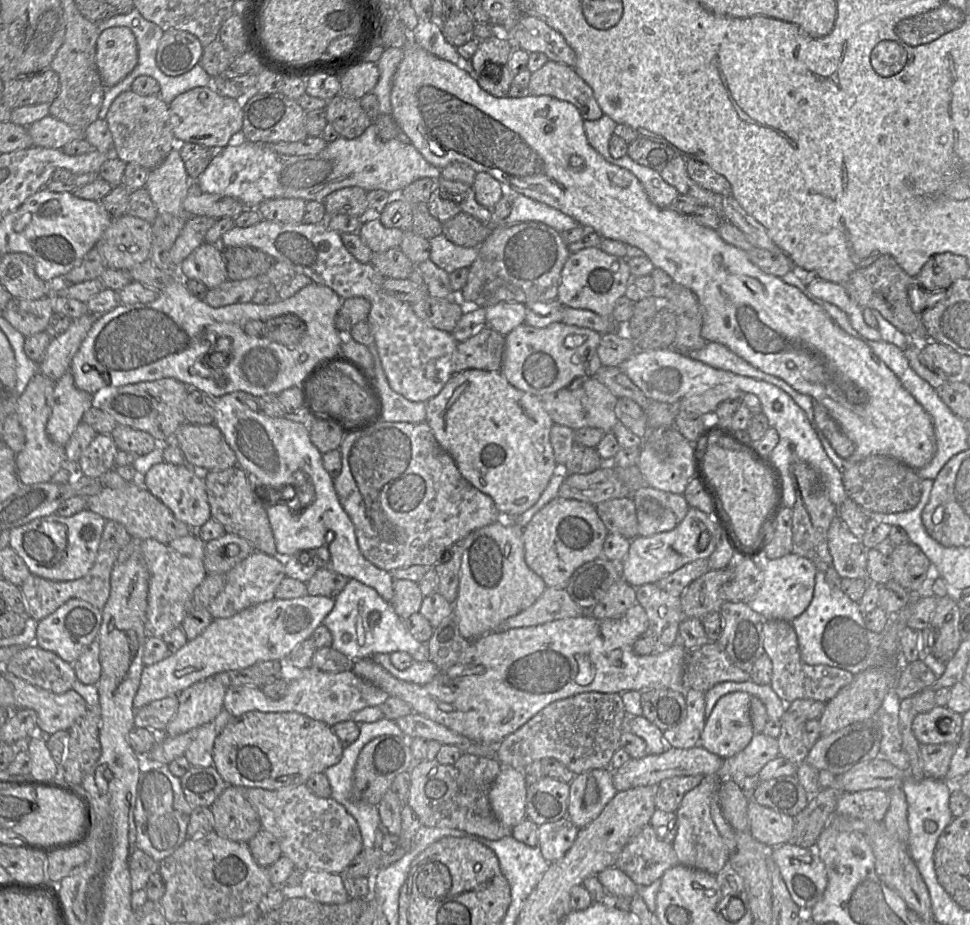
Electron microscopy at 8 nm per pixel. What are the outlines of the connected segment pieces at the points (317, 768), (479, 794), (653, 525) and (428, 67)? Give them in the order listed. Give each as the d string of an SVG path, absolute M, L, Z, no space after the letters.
M250 711L233 717L217 736L214 767L227 786L277 790L296 787L337 764L344 747L327 724L297 712Z
M465 752L454 764L441 764L436 759L417 761L409 770L411 785L406 805L427 827L457 829L488 840L500 840L512 835L512 828L502 824L494 815L489 792L502 767L495 757Z
M645 486L629 497L636 507L638 536L649 537L673 530L685 518L689 504L685 497Z
M409 40L409 44L404 47L396 48L402 48L404 52L393 77L391 88L392 116L401 130L409 137L410 142L429 163L440 169L453 163L465 163L477 173L485 172L493 176L503 184L507 192L520 193L556 208L574 218L583 227L597 232L603 238L619 240L644 251L656 268L665 271L678 285L690 289L697 296L703 315L701 335L707 342L723 344L755 368L784 380L796 391L810 396L815 402L822 404L827 409L843 433L854 444L855 450L847 459L849 463L859 462L872 455L885 455L908 465L914 470L918 470L931 461L936 450L936 437L931 416L902 386L898 377L873 353L869 345L842 330L821 306L809 299L799 288L784 282L778 276L762 271L749 259L745 250L725 242L714 229L697 223L690 215L681 214L671 208L659 208L653 204L641 182L631 171L611 164L589 144L584 130L584 119L577 107L567 101L547 95L529 95L522 98L495 97L483 90L474 76L451 62L431 54L412 40Z

